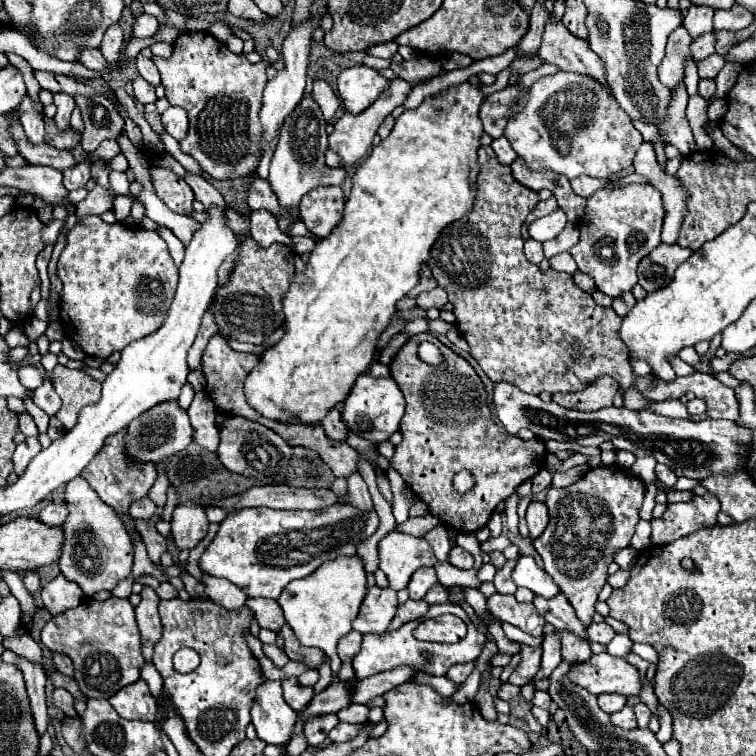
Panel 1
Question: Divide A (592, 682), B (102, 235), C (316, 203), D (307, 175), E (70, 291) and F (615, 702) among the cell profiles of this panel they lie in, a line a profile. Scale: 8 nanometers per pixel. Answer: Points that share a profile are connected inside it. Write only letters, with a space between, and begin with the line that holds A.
A
B E
C
D
F

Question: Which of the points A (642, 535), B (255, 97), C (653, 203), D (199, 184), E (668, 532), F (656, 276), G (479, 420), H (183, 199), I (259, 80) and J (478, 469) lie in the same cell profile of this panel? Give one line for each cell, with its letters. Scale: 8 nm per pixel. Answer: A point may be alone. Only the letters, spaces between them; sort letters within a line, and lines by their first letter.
A
B I
C
D
E
F
G J
H

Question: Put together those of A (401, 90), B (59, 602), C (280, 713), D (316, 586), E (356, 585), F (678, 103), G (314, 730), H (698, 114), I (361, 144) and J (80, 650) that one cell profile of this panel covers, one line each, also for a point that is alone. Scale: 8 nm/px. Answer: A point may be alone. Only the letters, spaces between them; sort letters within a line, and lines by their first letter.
A I
B
C
D E
F
G
H
J

